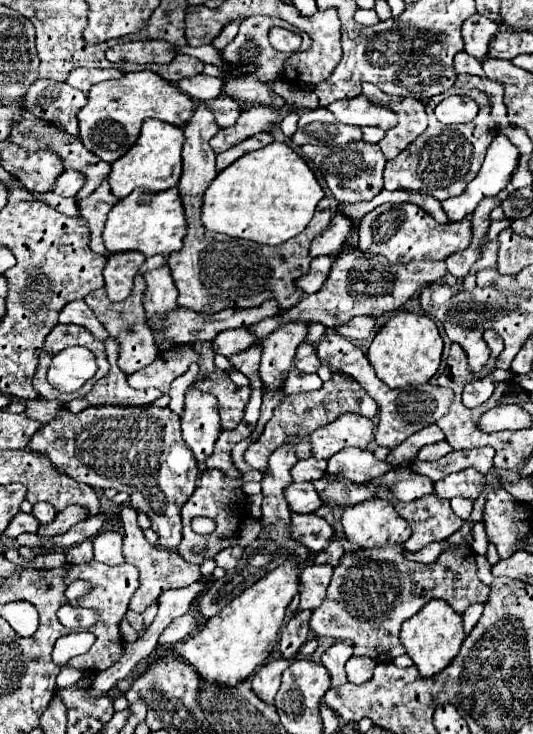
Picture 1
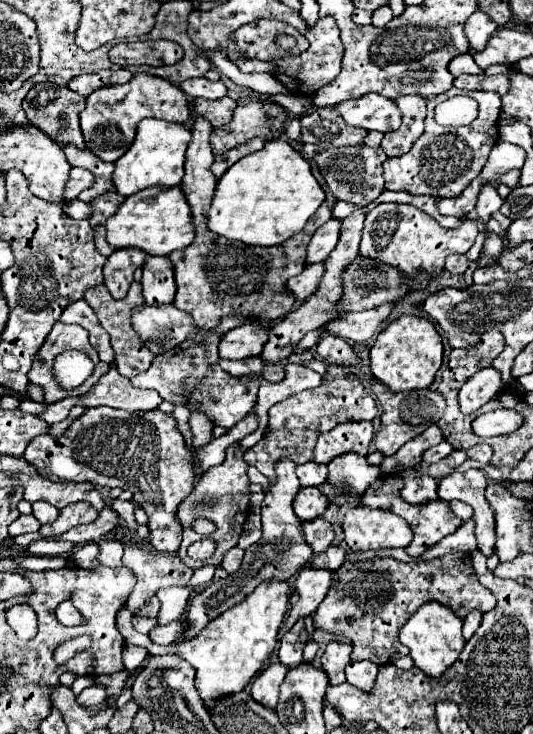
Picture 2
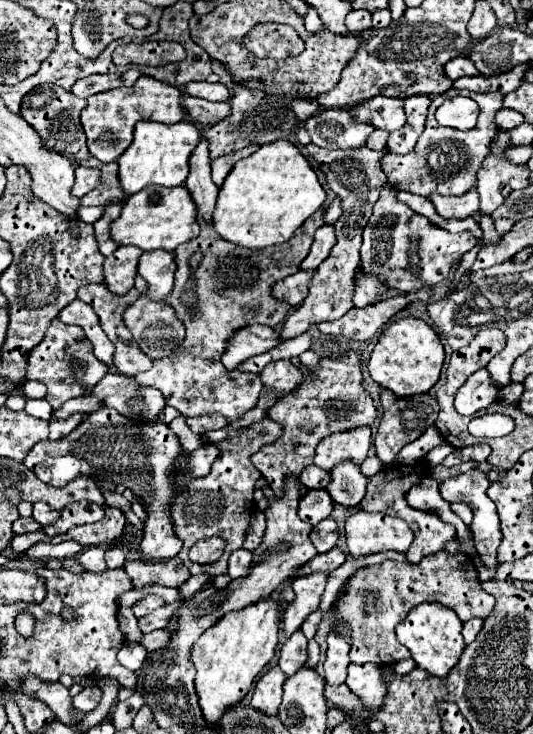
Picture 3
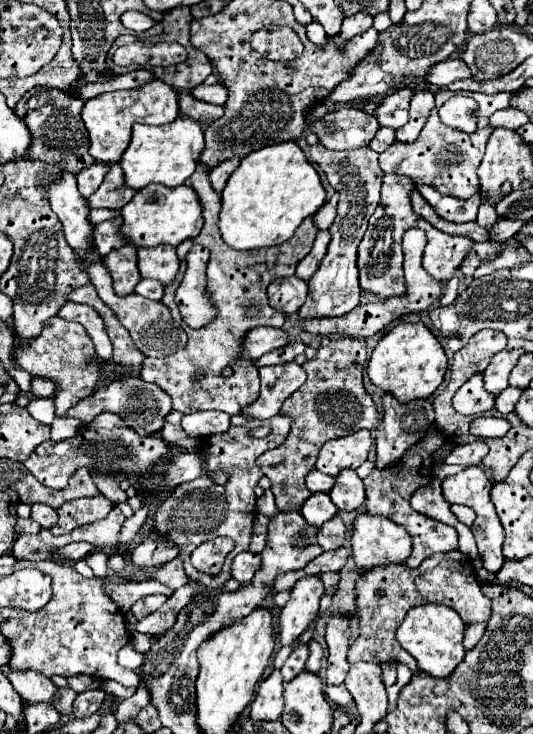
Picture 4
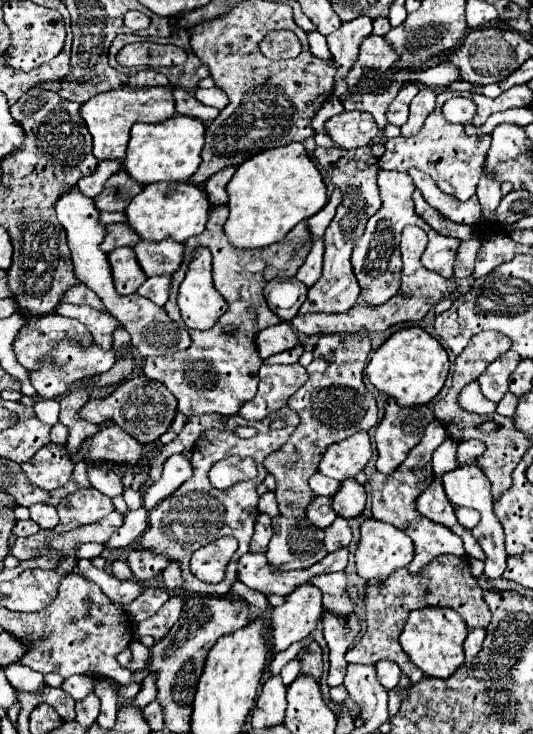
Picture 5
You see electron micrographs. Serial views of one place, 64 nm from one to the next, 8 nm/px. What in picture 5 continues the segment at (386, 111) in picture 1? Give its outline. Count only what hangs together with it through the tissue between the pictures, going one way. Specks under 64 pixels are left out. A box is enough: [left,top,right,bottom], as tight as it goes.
[388,82,418,126]

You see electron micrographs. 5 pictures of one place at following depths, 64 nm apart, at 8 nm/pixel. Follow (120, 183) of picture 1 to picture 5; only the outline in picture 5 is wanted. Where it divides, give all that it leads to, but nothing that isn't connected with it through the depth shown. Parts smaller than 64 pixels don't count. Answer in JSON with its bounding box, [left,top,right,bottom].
[124,114,204,184]

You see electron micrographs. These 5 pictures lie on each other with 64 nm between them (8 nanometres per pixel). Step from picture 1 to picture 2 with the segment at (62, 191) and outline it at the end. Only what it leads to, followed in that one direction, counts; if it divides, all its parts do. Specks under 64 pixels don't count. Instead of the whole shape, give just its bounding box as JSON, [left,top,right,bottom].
[64,168,94,200]

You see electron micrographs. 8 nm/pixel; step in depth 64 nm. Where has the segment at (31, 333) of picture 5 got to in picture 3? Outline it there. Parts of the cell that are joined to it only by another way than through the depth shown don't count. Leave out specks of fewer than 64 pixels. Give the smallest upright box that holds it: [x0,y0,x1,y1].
[26,318,108,410]

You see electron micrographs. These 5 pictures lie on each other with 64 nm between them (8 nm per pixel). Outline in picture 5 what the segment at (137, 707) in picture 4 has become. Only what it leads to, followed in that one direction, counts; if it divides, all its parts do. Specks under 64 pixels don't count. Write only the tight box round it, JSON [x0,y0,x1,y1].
[134,674,156,708]

